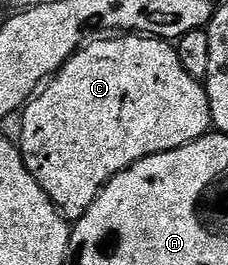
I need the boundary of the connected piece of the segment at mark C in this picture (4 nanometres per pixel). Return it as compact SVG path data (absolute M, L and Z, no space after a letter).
M114 34L109 38L91 39L22 109L20 119L20 147L26 169L70 222L78 221L102 193L104 185L128 166L152 154L191 144L212 128L210 103L203 81L192 78L192 74L180 66L177 47L171 41L141 34Z

